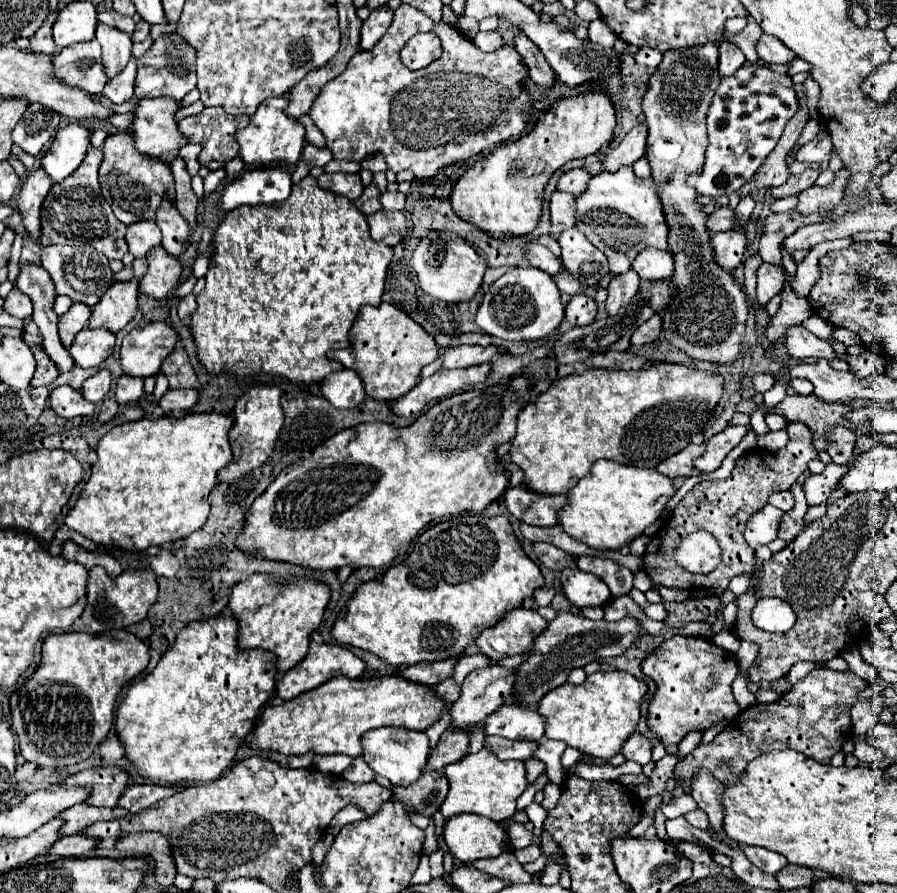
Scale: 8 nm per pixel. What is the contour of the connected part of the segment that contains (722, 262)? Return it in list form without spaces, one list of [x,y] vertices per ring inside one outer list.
[[[723,231],[723,233],[715,233],[711,237],[711,247],[713,247],[713,255],[715,255],[715,263],[727,271],[733,273],[741,261],[743,261],[743,247],[747,245],[747,237],[741,231]]]

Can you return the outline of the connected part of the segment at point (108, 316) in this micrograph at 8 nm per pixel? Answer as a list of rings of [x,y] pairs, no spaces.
[[[139,279],[115,281],[93,307],[89,327],[105,327],[119,333],[137,313]]]

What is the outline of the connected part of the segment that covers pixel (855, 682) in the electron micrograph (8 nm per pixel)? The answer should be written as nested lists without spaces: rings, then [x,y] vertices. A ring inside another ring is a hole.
[[[813,669],[775,703],[757,703],[739,713],[733,721],[727,723],[727,727],[715,737],[711,745],[703,745],[699,751],[695,751],[695,759],[679,761],[675,767],[675,777],[685,781],[685,793],[689,793],[693,771],[699,767],[707,767],[724,786],[732,785],[738,781],[749,761],[775,749],[795,749],[811,759],[817,759],[819,763],[829,763],[851,735],[849,711],[857,701],[857,693],[865,687],[867,683],[855,673]]]

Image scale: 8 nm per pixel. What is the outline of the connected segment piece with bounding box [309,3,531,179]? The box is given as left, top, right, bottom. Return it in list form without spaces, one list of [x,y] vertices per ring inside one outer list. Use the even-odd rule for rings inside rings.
[[[403,3],[395,11],[393,23],[387,29],[385,37],[373,49],[359,51],[347,63],[347,69],[321,89],[321,95],[317,97],[317,103],[313,105],[313,111],[309,115],[323,131],[329,143],[327,147],[333,151],[335,159],[363,161],[365,157],[381,153],[391,171],[399,173],[401,169],[409,169],[419,179],[431,179],[449,165],[463,163],[495,145],[509,143],[527,133],[527,123],[531,119],[531,97],[525,89],[527,79],[529,67],[511,45],[503,45],[493,53],[483,53],[453,25],[433,21],[423,11]],[[432,31],[441,39],[441,57],[421,71],[403,67],[403,63],[399,61],[399,51],[405,45],[405,33]]]

